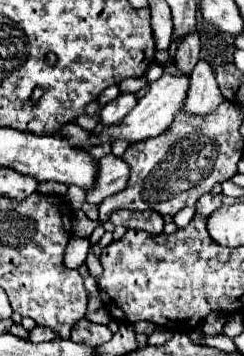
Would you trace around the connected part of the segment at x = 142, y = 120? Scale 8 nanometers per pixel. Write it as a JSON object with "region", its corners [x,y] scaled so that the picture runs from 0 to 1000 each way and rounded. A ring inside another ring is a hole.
{"region":[[[693,177],[693,188],[676,188],[676,205],[660,222],[643,222],[635,233],[619,233],[611,256],[594,261],[594,272],[570,278],[561,301],[488,346],[488,351],[463,351],[463,357],[414,357],[414,346],[373,368],[373,390],[365,390],[365,407],[422,407],[422,402],[471,402],[480,390],[496,396],[520,396],[529,407],[545,402],[570,402],[570,396],[594,396],[594,390],[619,390],[619,385],[643,385],[660,379],[709,340],[717,317],[750,301],[750,284],[758,284],[758,267],[766,267],[766,250],[775,250],[775,222],[758,211],[742,211],[725,199],[717,183]]]}

